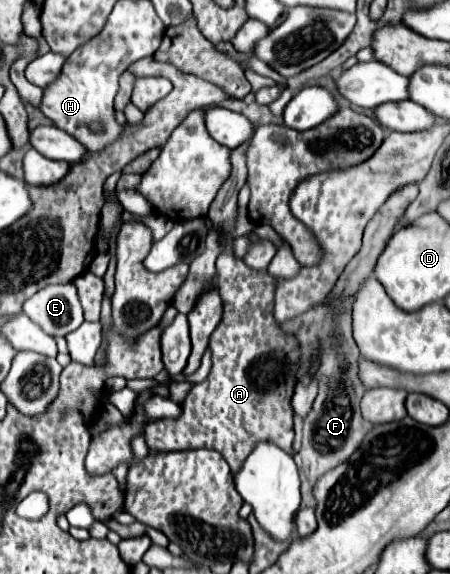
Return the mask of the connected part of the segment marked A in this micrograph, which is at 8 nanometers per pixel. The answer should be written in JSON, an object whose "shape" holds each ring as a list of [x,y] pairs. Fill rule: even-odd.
{"shape":[[[248,143],[232,151],[232,175],[228,177],[226,185],[222,185],[208,211],[212,227],[218,229],[218,235],[224,239],[222,253],[216,259],[216,277],[222,291],[224,317],[212,333],[208,345],[212,351],[210,375],[188,391],[186,399],[180,405],[180,417],[158,419],[144,427],[144,437],[150,451],[170,453],[190,451],[198,447],[216,449],[228,461],[232,473],[238,473],[236,469],[244,465],[246,457],[254,451],[254,445],[258,441],[270,441],[286,453],[296,455],[292,449],[292,417],[296,413],[300,419],[306,419],[306,413],[310,413],[318,391],[314,377],[306,375],[298,381],[296,375],[302,369],[300,343],[294,335],[282,333],[280,323],[274,321],[276,279],[268,275],[266,269],[250,269],[242,259],[234,255],[232,249],[232,231],[238,213],[238,191],[246,183],[246,147]]]}

